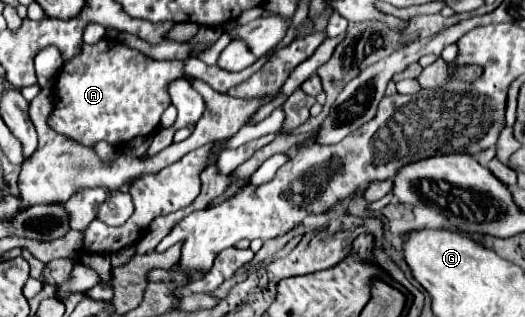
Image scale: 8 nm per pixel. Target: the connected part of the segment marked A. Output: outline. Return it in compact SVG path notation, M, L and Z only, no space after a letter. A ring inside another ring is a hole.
M101 39L95 45L83 43L79 55L75 55L75 59L69 59L55 79L53 85L55 107L47 123L59 135L65 135L67 139L77 141L81 145L95 147L95 143L107 141L109 145L123 149L135 137L147 137L157 133L161 113L171 105L167 87L169 83L181 79L183 75L185 75L183 61L157 61L115 39Z

